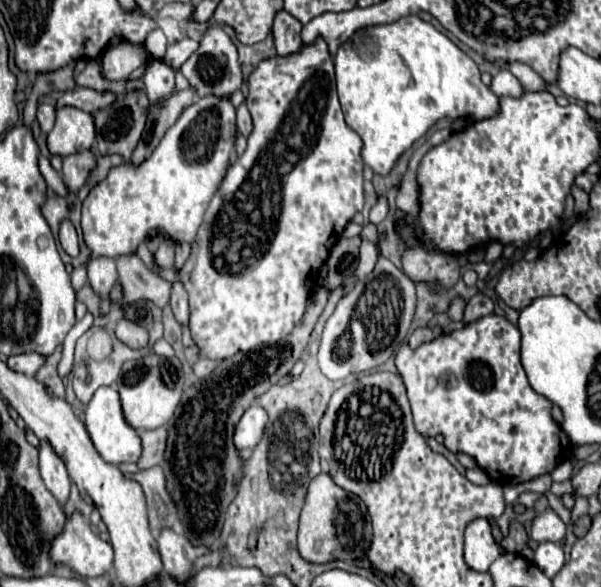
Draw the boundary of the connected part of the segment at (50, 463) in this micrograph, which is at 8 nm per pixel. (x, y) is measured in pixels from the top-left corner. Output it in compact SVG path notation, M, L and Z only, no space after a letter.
M41 442L39 448L39 468L47 490L55 496L55 500L61 506L65 506L71 492L71 480L63 460L53 452L53 448L47 442Z

